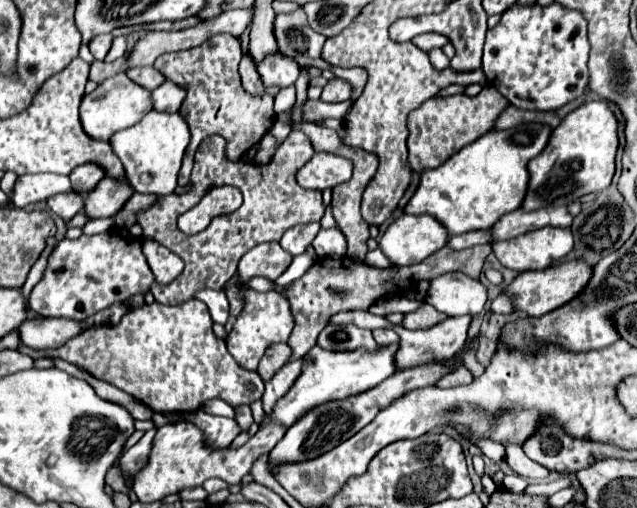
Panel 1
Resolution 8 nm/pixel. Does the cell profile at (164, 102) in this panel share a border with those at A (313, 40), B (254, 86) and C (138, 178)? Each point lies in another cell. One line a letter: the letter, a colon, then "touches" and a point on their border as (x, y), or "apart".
A: apart
B: apart
C: touches (165, 111)

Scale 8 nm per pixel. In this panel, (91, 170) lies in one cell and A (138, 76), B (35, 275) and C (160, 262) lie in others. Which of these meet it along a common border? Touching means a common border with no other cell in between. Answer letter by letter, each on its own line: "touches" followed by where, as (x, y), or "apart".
A: apart
B: apart
C: apart

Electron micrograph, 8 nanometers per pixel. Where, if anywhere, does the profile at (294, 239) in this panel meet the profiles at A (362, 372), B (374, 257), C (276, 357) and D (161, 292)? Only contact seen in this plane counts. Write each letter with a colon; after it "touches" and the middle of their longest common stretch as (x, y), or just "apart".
A: apart
B: apart
C: apart
D: touches (297, 225)

